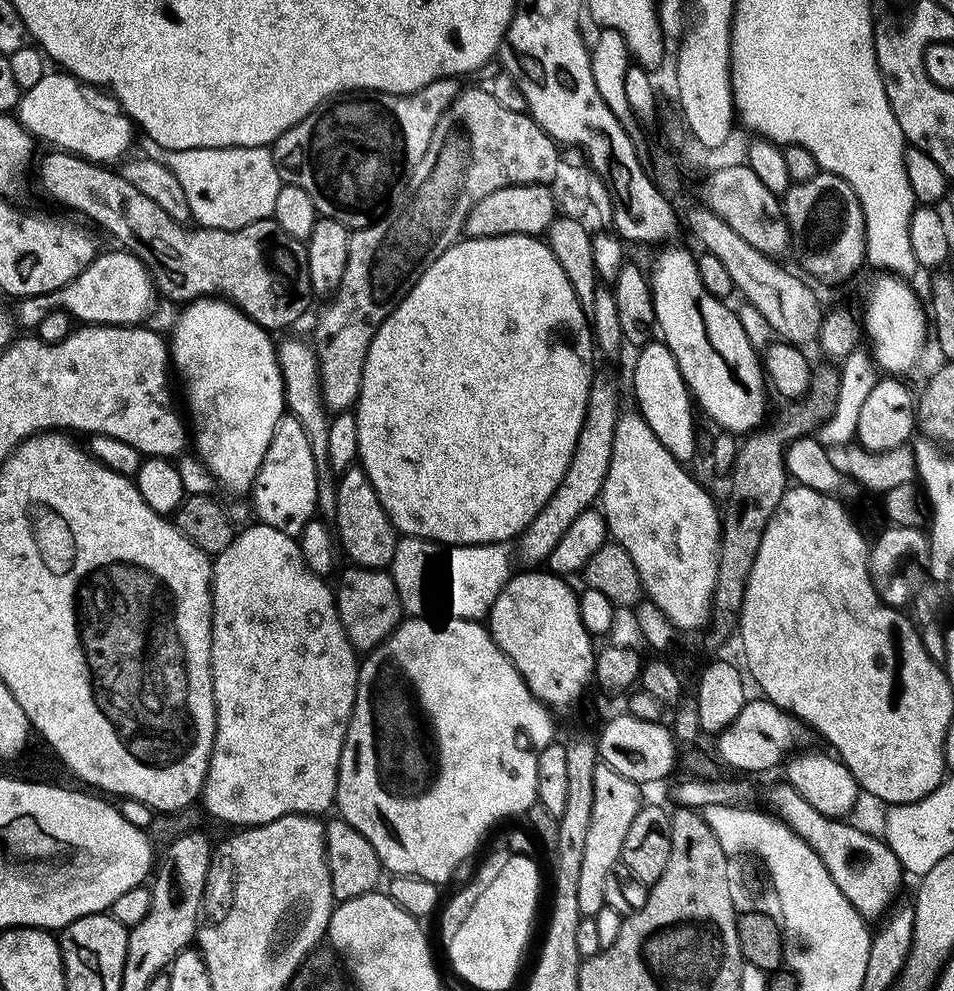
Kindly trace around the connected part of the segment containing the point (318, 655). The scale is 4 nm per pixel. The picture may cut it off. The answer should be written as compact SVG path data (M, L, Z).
M253 522L249 528L242 527L235 533L233 541L221 553L214 556L212 560L212 649L210 658L212 659L212 689L214 690L214 706L216 707L216 737L214 746L210 754L208 763L208 773L204 779L204 790L202 793L202 805L216 820L221 820L224 824L236 824L232 826L251 826L253 824L265 824L274 822L283 816L316 816L324 812L327 808L333 807L336 799L336 779L338 778L338 766L340 765L340 751L344 745L344 739L348 733L348 720L352 716L352 707L356 701L356 674L358 671L358 652L348 641L346 630L339 618L339 610L336 608L336 597L333 589L328 589L329 581L323 576L316 576L308 568L303 560L302 550L298 543L297 537L287 536L282 531L272 526L264 525L259 522Z

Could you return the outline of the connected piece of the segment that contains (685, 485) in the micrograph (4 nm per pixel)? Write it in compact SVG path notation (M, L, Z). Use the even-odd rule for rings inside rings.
M621 411L616 420L610 470L606 470L606 482L600 491L602 513L611 539L634 558L643 595L662 610L676 630L684 627L700 630L712 615L712 595L720 560L722 512L719 507L716 509L711 494L684 469L687 467L658 442L654 430L650 430L639 411L631 411Z

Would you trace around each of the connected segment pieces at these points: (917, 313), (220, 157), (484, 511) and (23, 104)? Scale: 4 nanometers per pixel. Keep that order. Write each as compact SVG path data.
M876 274L868 284L862 328L867 333L866 340L869 340L867 343L875 366L884 374L904 374L900 372L910 371L924 352L924 339L930 336L925 305L924 308L920 305L915 290L908 284L911 283L907 279L891 274Z
M238 146L237 148L191 148L190 150L178 150L177 152L171 150L165 151L163 148L153 147L150 156L155 160L163 161L164 165L173 172L175 178L178 178L178 183L182 186L182 191L186 196L186 203L189 206L191 219L195 221L199 227L217 228L218 230L233 232L242 226L250 226L250 222L267 220L271 217L272 211L274 210L274 198L278 198L278 190L282 183L278 170L274 166L271 147L265 146L259 148L258 146Z
M521 235L464 238L444 251L420 275L402 302L388 315L386 322L382 322L378 334L374 334L374 342L370 342L362 370L360 398L354 408L358 422L359 467L370 478L397 533L418 536L445 546L515 541L530 526L542 506L546 506L554 490L558 490L566 474L566 466L570 466L572 451L588 409L588 395L594 375L592 352L594 337L590 320L584 316L558 258L543 239Z
M52 71L46 72L38 83L21 95L16 111L18 122L33 137L52 143L57 149L93 163L117 163L130 152L132 128L134 132L133 121L121 107L120 101L109 91L85 84L71 73Z

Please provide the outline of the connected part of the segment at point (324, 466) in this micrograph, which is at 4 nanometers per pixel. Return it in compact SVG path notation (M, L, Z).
M304 340L279 341L276 357L280 363L280 373L284 379L284 399L286 408L305 428L309 436L310 450L313 451L317 472L317 504L319 515L325 521L336 519L336 480L328 461L328 421L323 400L320 399L320 364L316 361L316 349Z

